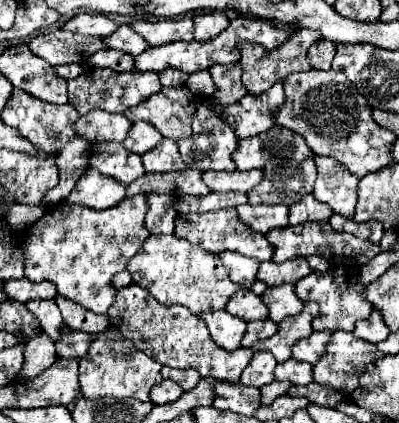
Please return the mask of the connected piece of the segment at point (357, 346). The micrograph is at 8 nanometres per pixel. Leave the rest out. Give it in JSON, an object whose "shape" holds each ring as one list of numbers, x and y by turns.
{"shape":[[335,331,327,353,313,365,313,381,331,385,335,391,351,393,359,387,359,373,379,357,383,357,383,353,377,345,359,341,353,333]]}

